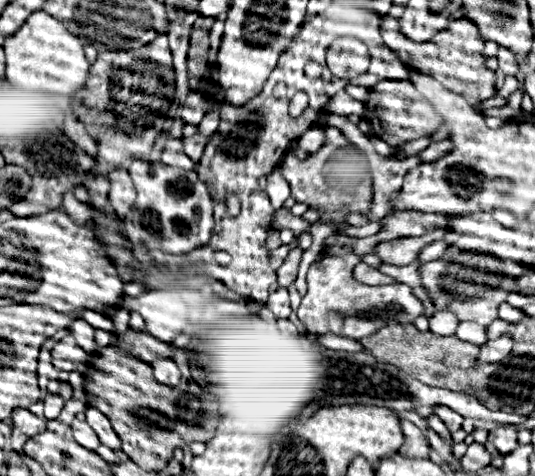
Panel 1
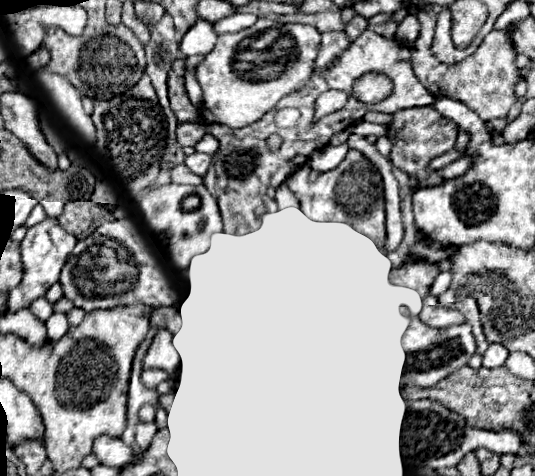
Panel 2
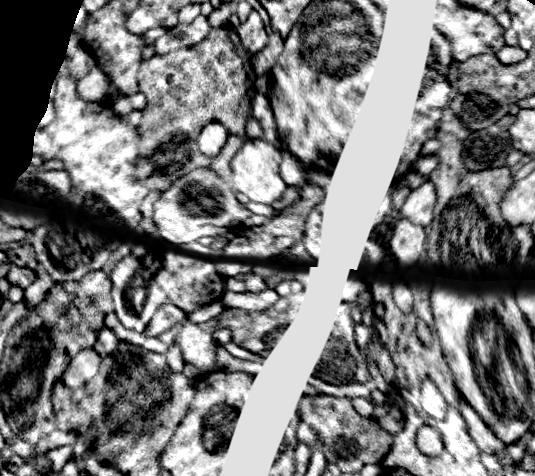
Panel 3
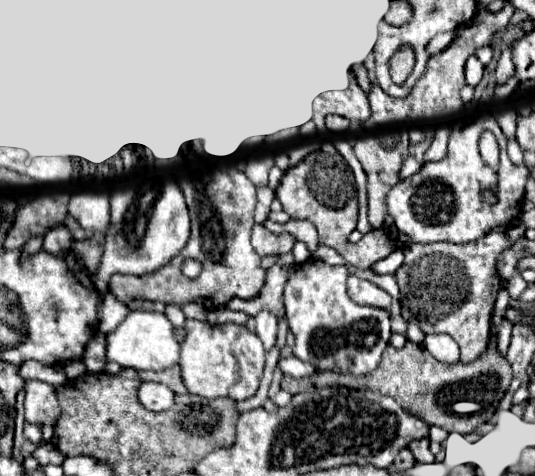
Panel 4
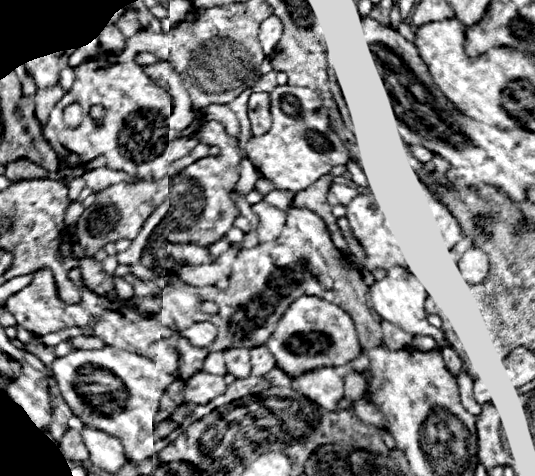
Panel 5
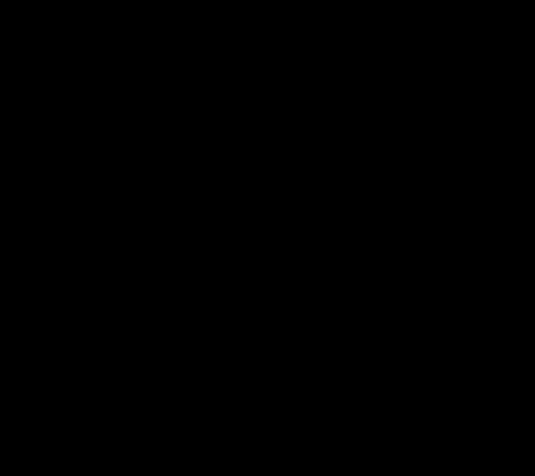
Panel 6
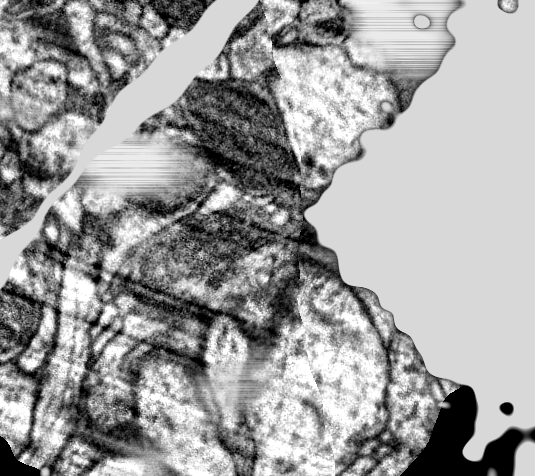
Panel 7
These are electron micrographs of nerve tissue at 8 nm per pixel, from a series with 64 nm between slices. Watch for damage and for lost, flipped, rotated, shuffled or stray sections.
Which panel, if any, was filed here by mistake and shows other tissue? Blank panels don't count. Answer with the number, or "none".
7

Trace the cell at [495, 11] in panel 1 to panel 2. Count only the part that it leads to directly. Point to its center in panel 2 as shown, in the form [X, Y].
[529, 38]

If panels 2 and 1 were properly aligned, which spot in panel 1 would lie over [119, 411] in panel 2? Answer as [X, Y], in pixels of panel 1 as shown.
[29, 384]

